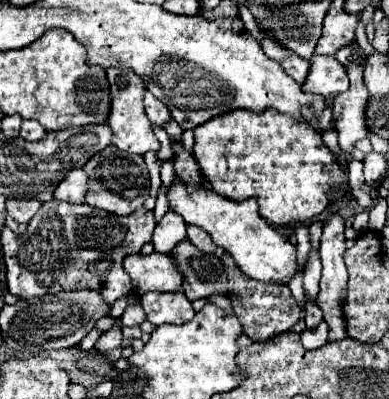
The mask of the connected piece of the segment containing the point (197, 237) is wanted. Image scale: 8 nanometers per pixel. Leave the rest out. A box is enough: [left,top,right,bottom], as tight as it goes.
[187,225,225,257]

